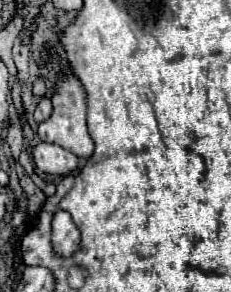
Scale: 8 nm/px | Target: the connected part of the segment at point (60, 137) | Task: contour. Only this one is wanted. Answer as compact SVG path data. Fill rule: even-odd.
M61 71L59 79L53 85L51 103L53 103L51 117L45 119L43 123L39 123L39 129L37 129L37 135L41 137L41 141L61 145L63 149L75 153L77 157L89 159L93 155L95 143L93 143L93 139L87 133L87 123L85 123L85 109L87 109L85 107L85 89L83 89L81 81L75 75Z

